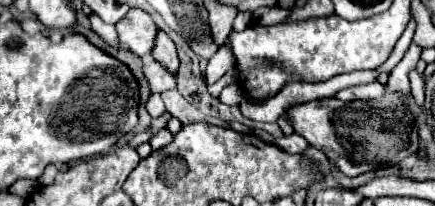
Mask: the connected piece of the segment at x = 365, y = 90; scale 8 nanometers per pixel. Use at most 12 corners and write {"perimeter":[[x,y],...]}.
{"perimeter":[[374,81],[342,89],[340,101],[382,97],[384,85]]}

